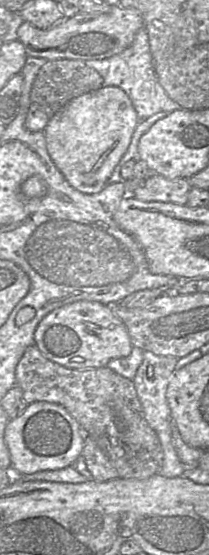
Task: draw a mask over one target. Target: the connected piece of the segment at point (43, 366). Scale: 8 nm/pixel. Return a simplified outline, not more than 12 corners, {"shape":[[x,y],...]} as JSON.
{"shape":[[32,344],[28,404],[63,406],[122,479],[158,474],[163,449],[108,366],[71,369]]}

